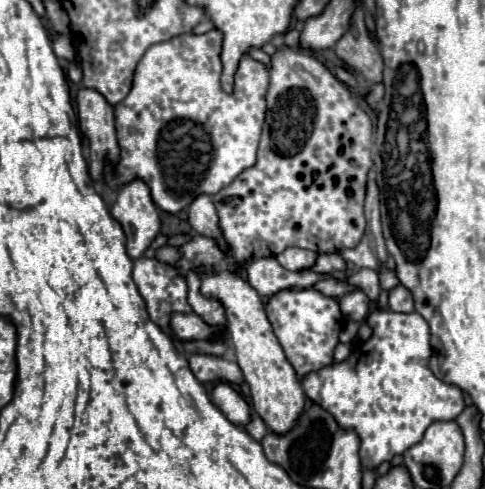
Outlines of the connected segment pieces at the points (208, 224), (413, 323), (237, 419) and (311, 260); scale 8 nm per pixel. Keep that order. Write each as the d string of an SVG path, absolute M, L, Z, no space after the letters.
M210 195L196 197L190 203L190 207L188 207L188 223L200 235L218 239L220 245L224 247L222 235L220 235L220 229L218 229L218 215L216 215L216 209L214 209L214 203L212 203L212 197Z
M376 309L368 317L368 325L372 327L372 337L368 341L356 347L344 363L332 363L318 373L306 375L302 387L314 403L322 405L334 415L340 427L354 427L360 437L362 467L374 469L382 461L392 461L396 455L402 455L410 445L416 445L422 439L422 433L434 421L456 419L464 409L464 395L458 387L446 385L436 379L426 367L426 361L432 355L430 329L418 313L394 313L388 309Z
M218 383L212 391L212 401L220 407L220 411L236 425L244 425L250 421L250 407L248 403L228 385Z
M288 247L286 251L282 251L280 255L276 255L278 263L288 269L288 271L304 271L304 269L312 269L312 265L316 263L316 253L308 251L308 249L298 249L298 247Z

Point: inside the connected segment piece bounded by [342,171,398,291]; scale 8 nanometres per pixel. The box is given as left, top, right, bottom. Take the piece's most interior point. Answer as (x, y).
(371, 252)

